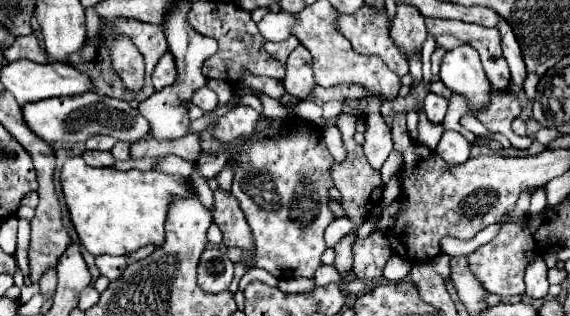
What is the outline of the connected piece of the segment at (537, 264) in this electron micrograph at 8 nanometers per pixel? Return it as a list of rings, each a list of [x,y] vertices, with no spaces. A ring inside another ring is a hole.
[[[537,256],[527,264],[527,268],[525,268],[525,286],[527,286],[525,294],[529,298],[541,300],[541,298],[547,296],[549,282],[547,282],[547,266],[543,262],[543,256]]]

